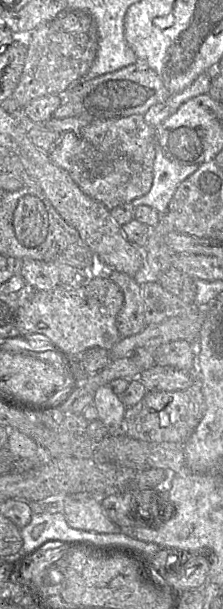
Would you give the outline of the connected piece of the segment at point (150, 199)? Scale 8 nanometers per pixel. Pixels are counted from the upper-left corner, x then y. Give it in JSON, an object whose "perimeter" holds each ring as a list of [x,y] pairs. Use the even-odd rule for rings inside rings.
{"perimeter":[[[158,150],[153,164],[153,180],[149,192],[132,201],[134,207],[149,206],[160,214],[167,211],[177,187],[195,173],[199,165],[180,165]]]}

